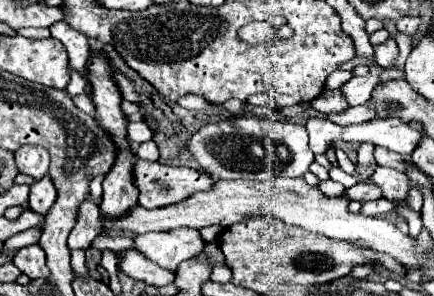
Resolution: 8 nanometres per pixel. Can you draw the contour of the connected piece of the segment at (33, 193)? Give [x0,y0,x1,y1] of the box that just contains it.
[28,175,56,215]

